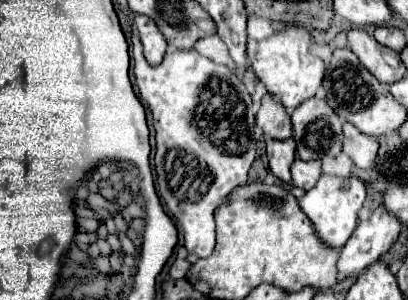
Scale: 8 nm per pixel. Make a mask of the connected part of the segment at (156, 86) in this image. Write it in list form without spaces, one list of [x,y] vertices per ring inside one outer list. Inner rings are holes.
[[[132,35],[132,51],[134,51],[134,77],[140,91],[140,97],[148,103],[154,119],[156,131],[156,153],[154,153],[154,169],[156,169],[156,191],[168,209],[168,213],[180,223],[184,233],[184,245],[188,253],[196,257],[208,257],[214,251],[216,243],[216,223],[214,211],[222,205],[228,193],[248,179],[248,169],[256,159],[256,147],[252,139],[254,127],[254,111],[250,103],[250,93],[244,83],[236,79],[236,75],[220,63],[210,61],[198,51],[170,51],[162,59],[160,65],[148,65],[142,55],[140,39]],[[218,75],[218,79],[226,79],[240,95],[236,115],[236,155],[228,155],[218,145],[214,145],[206,135],[202,135],[194,125],[194,107],[200,99],[200,93],[206,89],[208,79]]]

